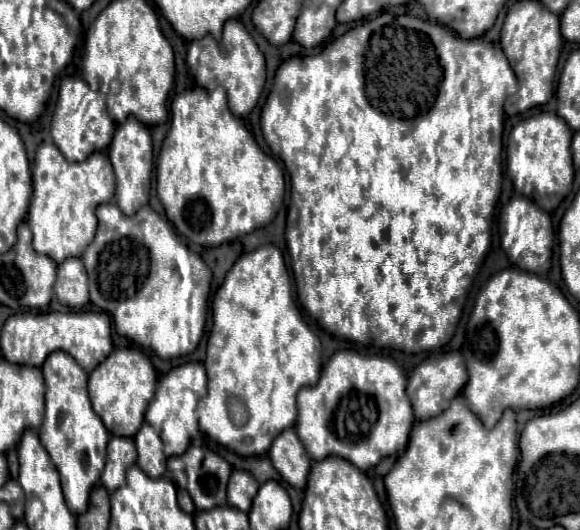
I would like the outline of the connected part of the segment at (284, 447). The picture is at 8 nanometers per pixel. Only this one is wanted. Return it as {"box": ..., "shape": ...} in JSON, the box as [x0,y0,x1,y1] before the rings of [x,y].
{"box":[269,429,311,489],"shape":[[[285,429],[273,441],[269,449],[269,459],[273,461],[273,467],[289,485],[297,489],[305,489],[311,459],[307,457],[305,447],[301,445],[295,429]]]}

